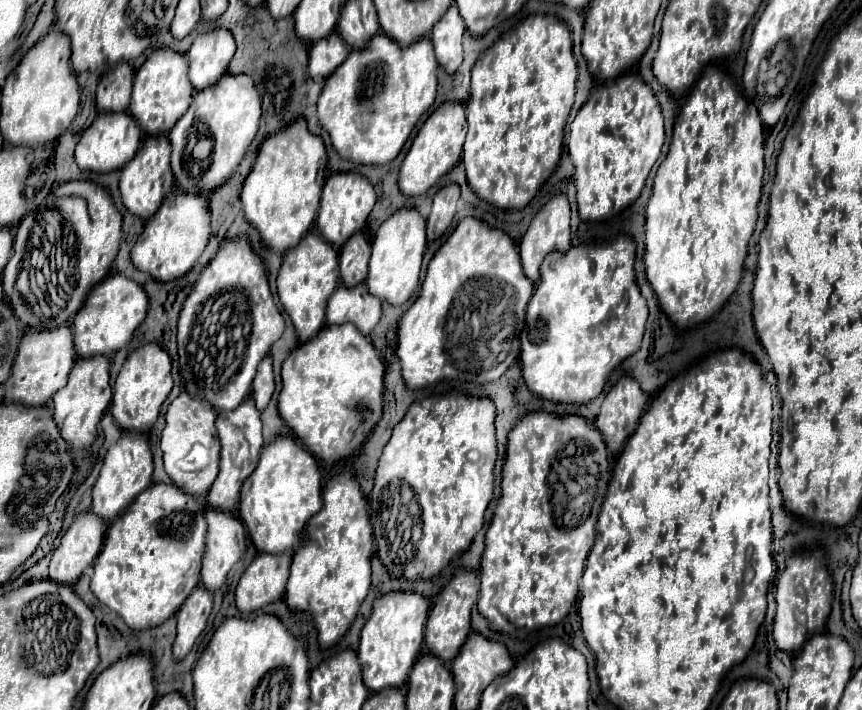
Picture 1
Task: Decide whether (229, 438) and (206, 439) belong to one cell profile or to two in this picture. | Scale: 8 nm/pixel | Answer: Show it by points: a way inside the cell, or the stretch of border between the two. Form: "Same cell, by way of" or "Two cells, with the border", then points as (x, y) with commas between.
Two cells, with the border (206, 499), (207, 493), (210, 491), (219, 472), (220, 445), (217, 430), (215, 429), (217, 411)

